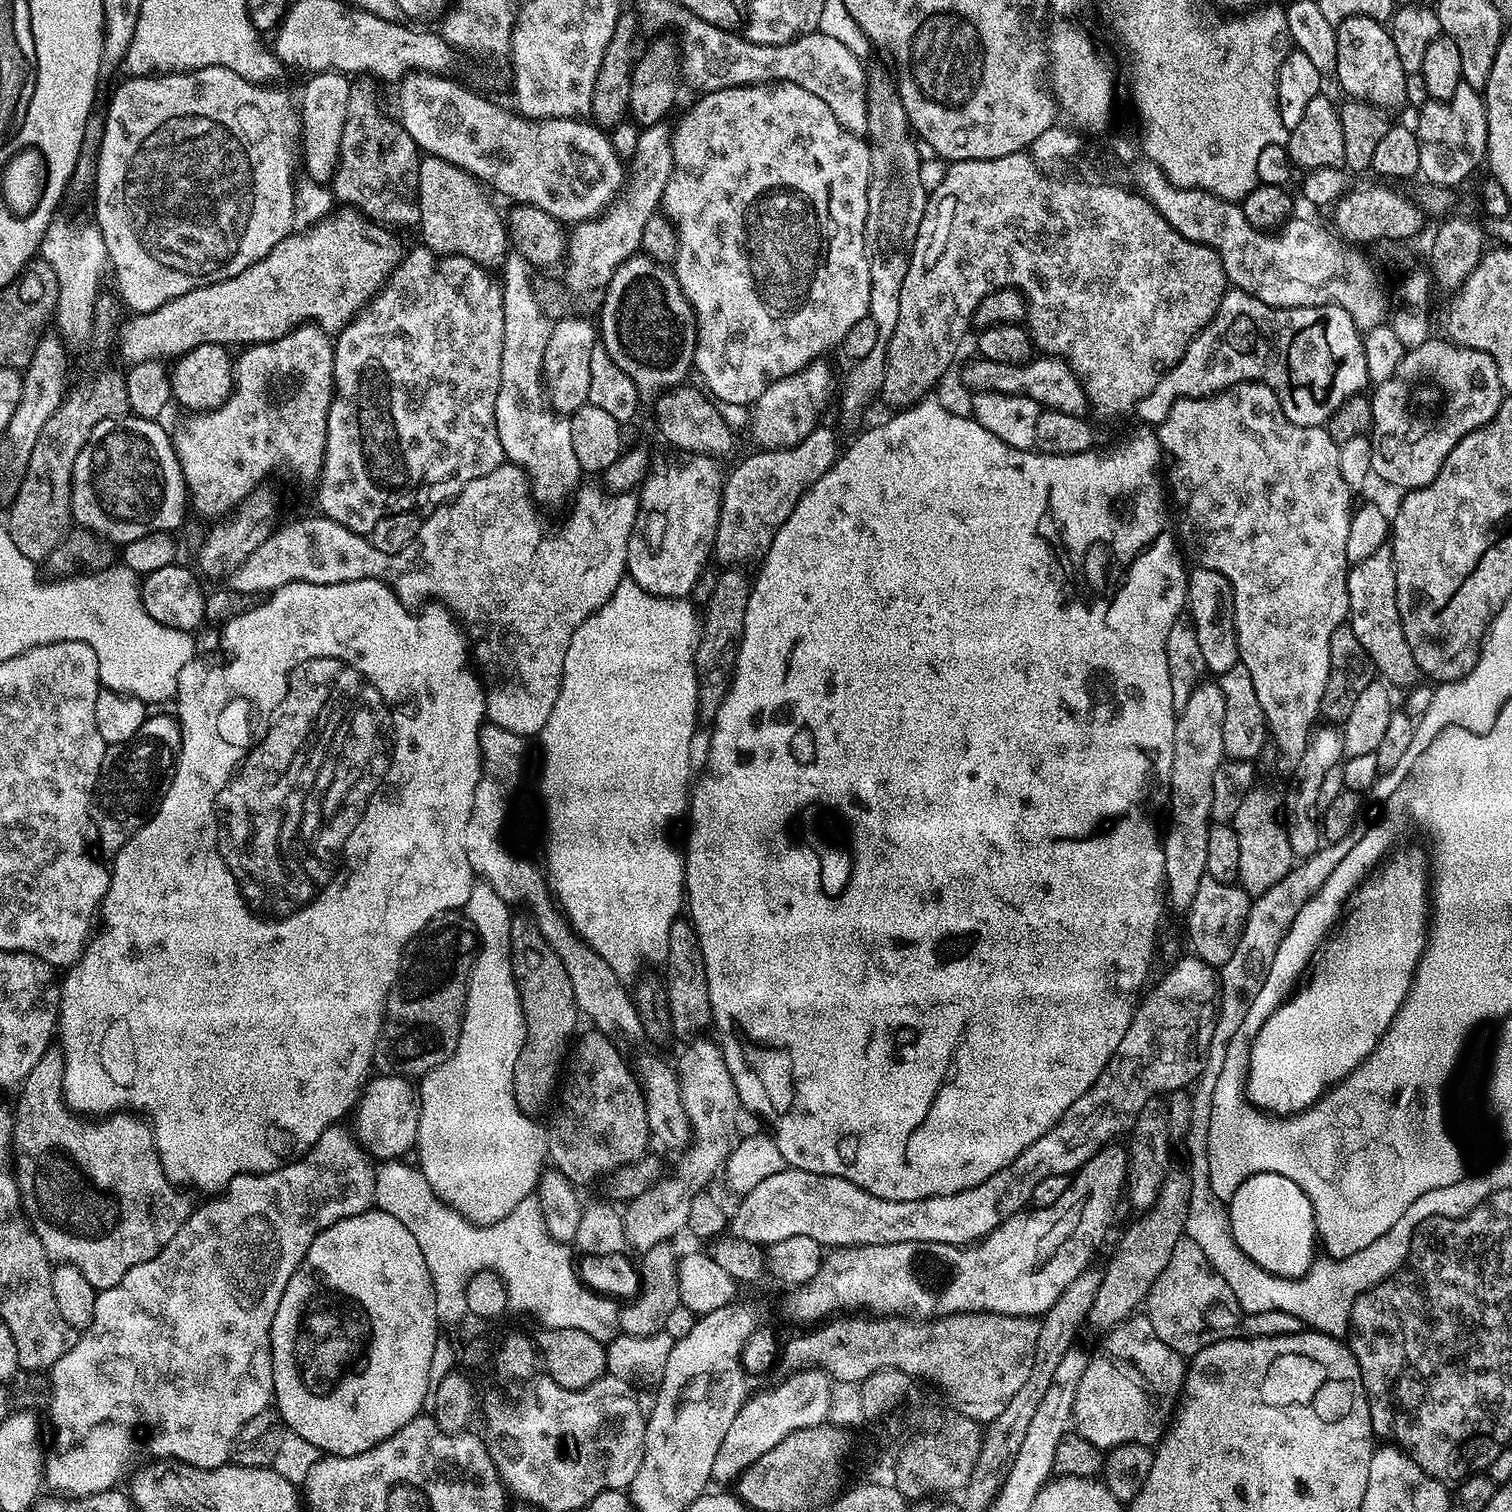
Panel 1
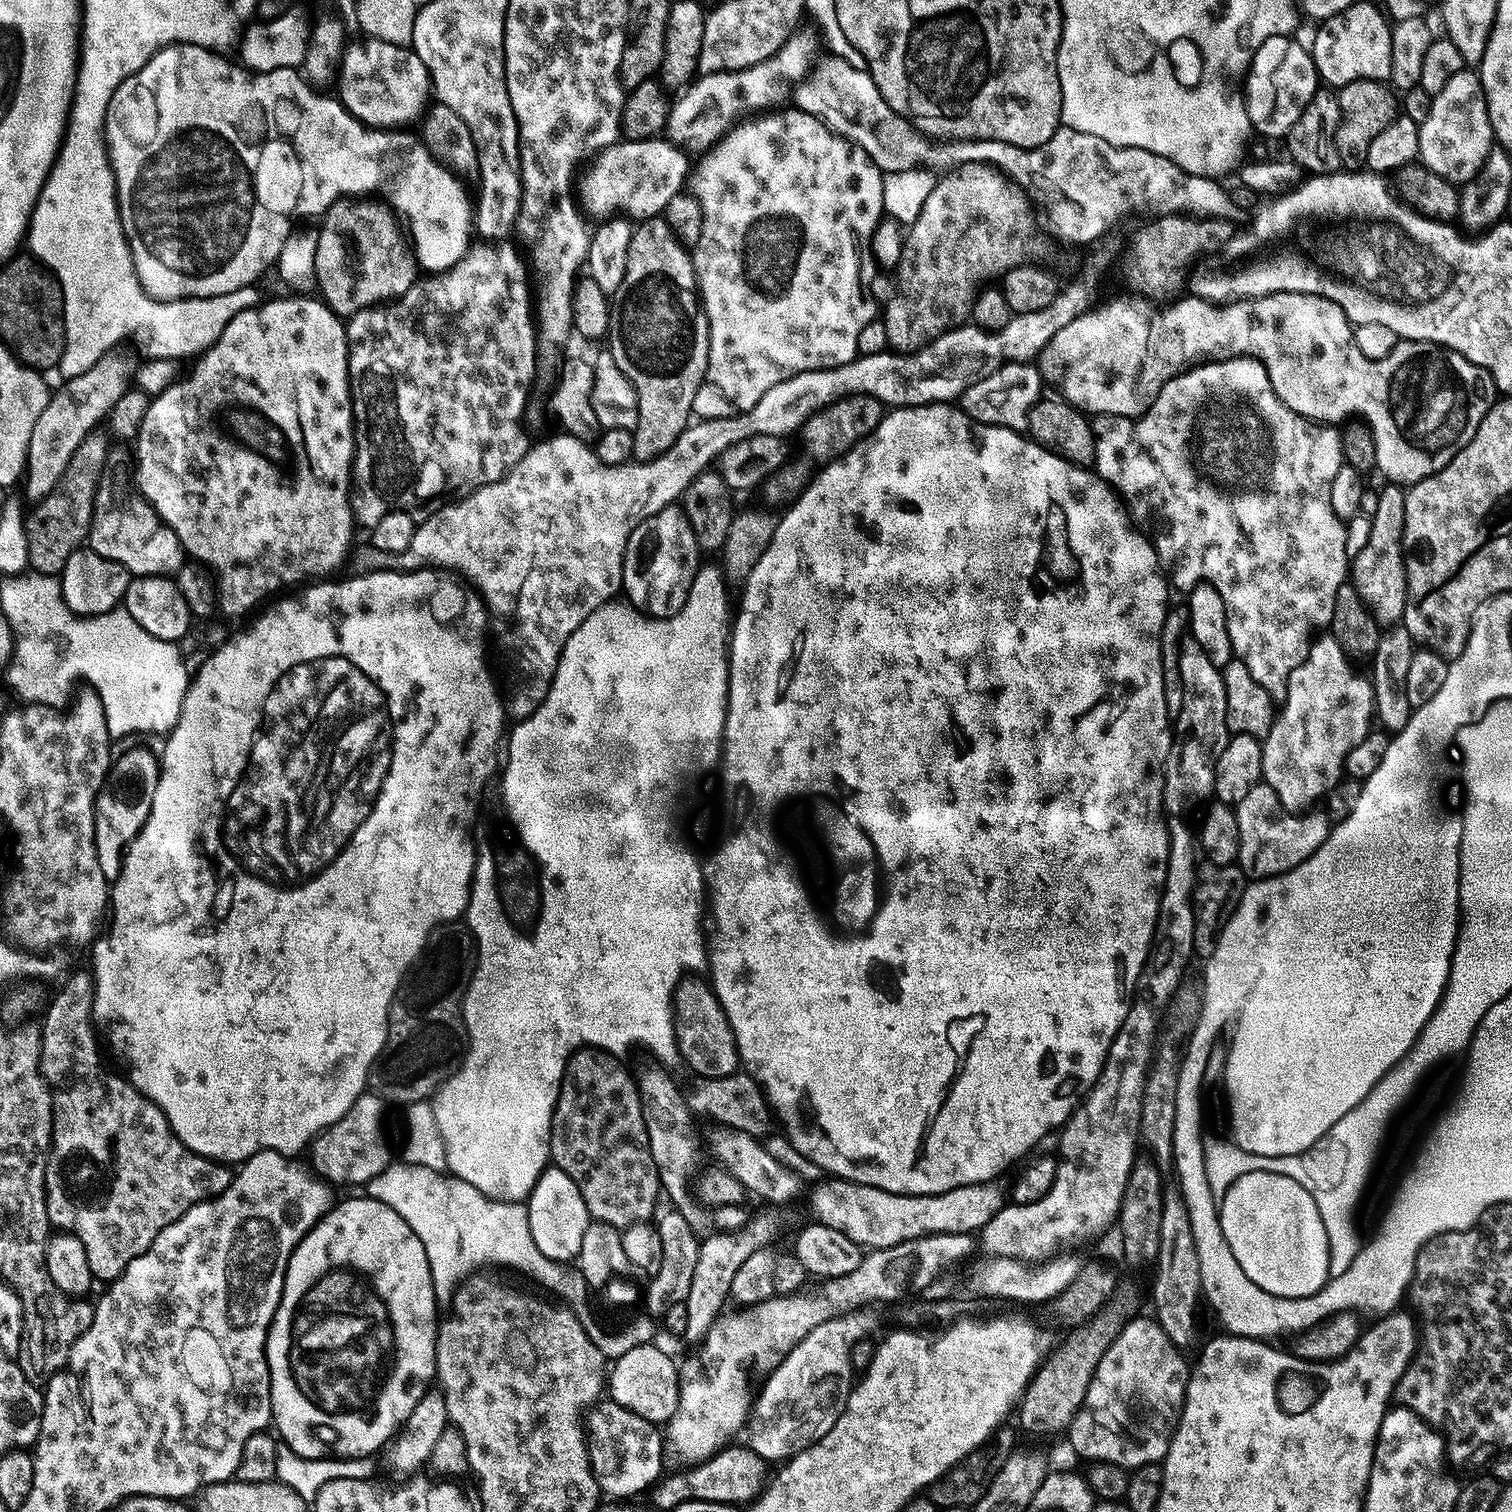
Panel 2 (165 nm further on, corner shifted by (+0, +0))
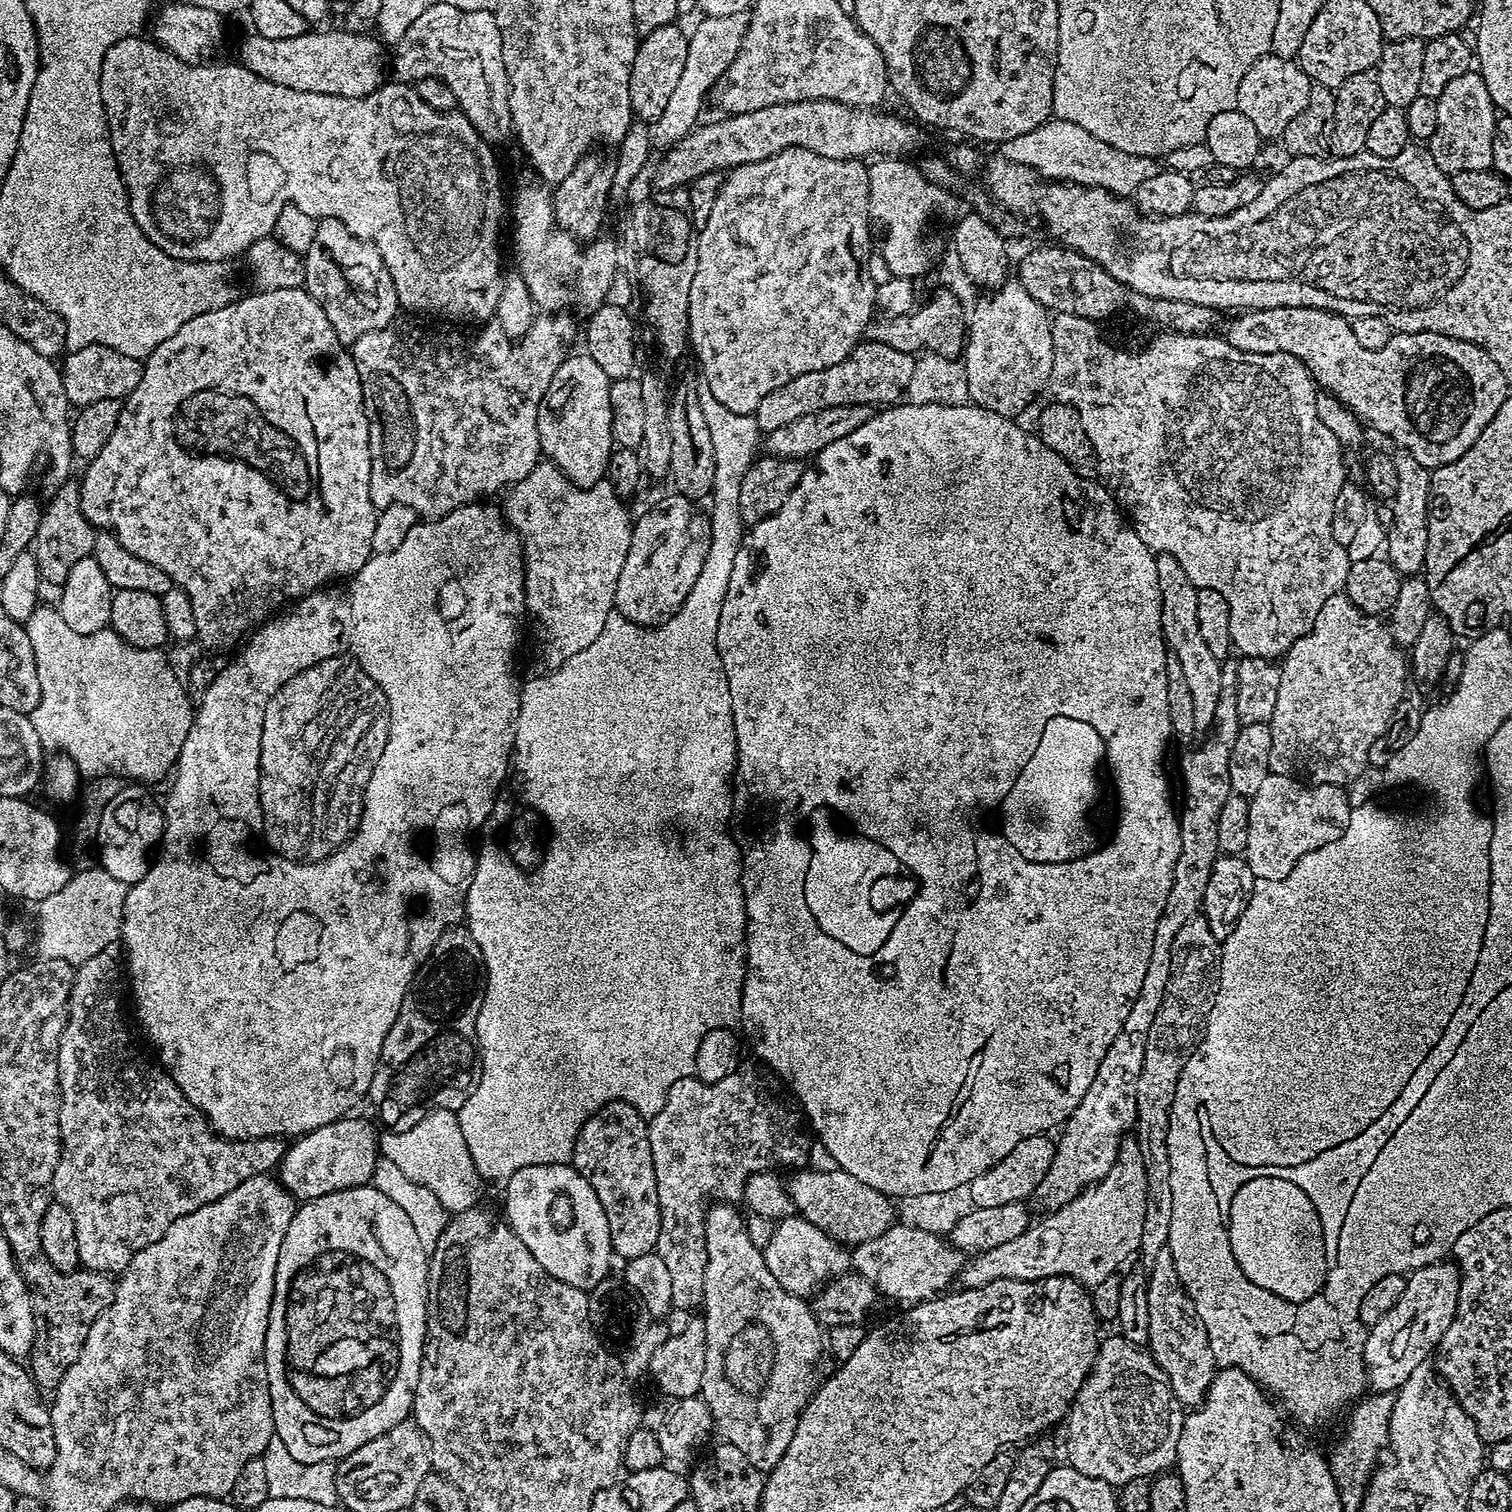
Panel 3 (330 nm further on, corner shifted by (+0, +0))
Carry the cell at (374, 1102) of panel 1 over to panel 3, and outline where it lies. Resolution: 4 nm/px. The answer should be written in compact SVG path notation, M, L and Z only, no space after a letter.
M332 1120L295 1137L289 1144L279 1158L278 1180L300 1202L342 1188L367 1185L378 1159L378 1132L368 1120Z

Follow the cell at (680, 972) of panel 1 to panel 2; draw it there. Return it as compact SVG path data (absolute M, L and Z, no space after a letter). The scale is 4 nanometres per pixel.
M688 974L677 984L672 995L672 1018L675 1020L676 1051L692 1072L704 1080L733 1075L740 1064L734 1030L722 1010L711 983L700 974Z

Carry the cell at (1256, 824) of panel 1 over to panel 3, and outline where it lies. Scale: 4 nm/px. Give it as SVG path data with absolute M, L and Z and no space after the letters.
M1269 774L1262 782L1258 794L1249 799L1249 833L1244 860L1257 880L1281 880L1314 850L1330 842L1338 842L1350 822L1351 806L1348 805L1347 791L1339 784L1309 784L1296 780L1292 776L1274 776Z

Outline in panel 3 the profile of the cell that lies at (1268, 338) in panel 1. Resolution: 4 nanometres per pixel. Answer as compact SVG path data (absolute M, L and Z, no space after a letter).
M1258 308L1244 310L1233 316L1236 317L1229 322L1228 332L1226 331L1226 339L1230 346L1250 354L1285 352L1294 358L1298 358L1308 367L1308 372L1313 381L1327 395L1333 396L1335 400L1345 404L1354 413L1356 419L1367 425L1369 429L1372 427L1374 431L1389 436L1397 444L1395 446L1397 449L1408 452L1416 461L1422 462L1424 468L1429 470L1441 468L1444 464L1462 458L1462 454L1466 454L1466 450L1470 450L1470 446L1474 446L1478 434L1482 434L1482 430L1494 418L1494 414L1498 414L1498 406L1502 406L1504 399L1510 395L1510 385L1506 382L1502 370L1498 370L1498 362L1494 362L1494 358L1490 358L1490 354L1486 354L1486 350L1481 348L1480 345L1471 344L1465 340L1455 340L1452 336L1443 336L1437 332L1396 332L1390 338L1390 342L1386 342L1386 346L1382 346L1382 350L1366 350L1366 346L1358 346L1358 338L1354 338L1351 323L1337 313L1327 312L1325 308Z

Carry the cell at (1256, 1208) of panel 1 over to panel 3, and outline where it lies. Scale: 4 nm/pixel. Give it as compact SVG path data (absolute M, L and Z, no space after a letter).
M1254 1176L1244 1182L1238 1190L1232 1224L1226 1229L1238 1270L1247 1274L1250 1286L1280 1302L1312 1298L1314 1290L1322 1286L1330 1264L1330 1260L1322 1260L1322 1250L1328 1250L1328 1242L1320 1212L1316 1212L1306 1194L1290 1186L1290 1180Z

